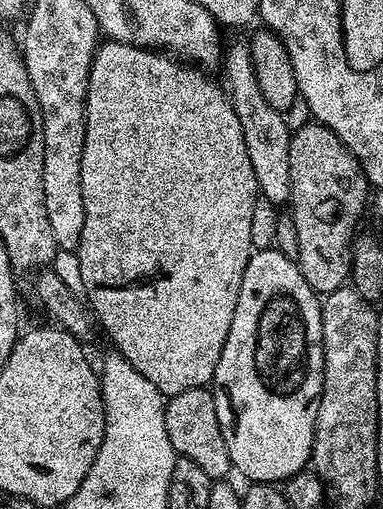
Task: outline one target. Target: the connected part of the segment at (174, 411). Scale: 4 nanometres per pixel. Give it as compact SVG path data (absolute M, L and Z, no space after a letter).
M209 387L184 390L166 401L168 438L178 456L188 458L208 474L212 482L222 482L231 475L232 465L224 434L220 430L220 418L216 418L216 402Z

